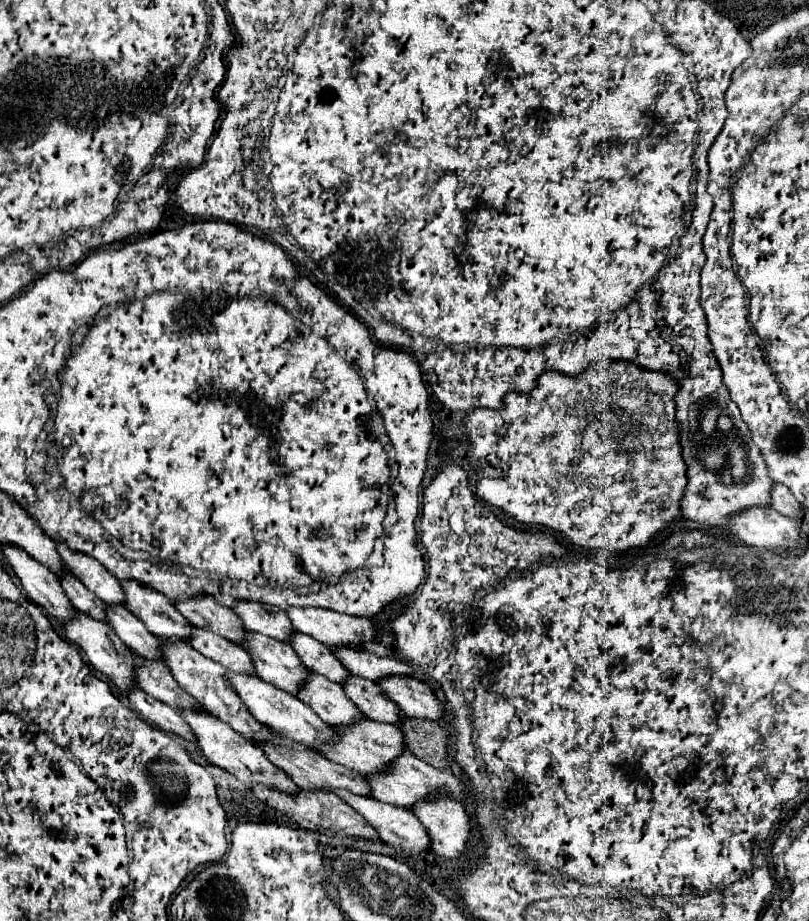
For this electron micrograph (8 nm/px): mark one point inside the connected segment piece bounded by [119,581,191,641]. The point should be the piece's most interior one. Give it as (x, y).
(162, 619)

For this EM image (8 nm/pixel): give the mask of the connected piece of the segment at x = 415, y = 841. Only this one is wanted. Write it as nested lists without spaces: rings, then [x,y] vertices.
[[[339,789],[337,795],[357,813],[361,813],[365,821],[379,833],[379,837],[395,849],[407,853],[429,849],[431,839],[425,827],[409,809],[383,803],[375,797],[355,797],[355,793],[343,793],[343,789]]]

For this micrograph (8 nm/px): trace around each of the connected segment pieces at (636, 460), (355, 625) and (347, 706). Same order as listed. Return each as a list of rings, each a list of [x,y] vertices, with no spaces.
[[[599,361],[593,363],[579,379],[561,375],[557,371],[547,371],[539,377],[537,389],[533,389],[527,395],[509,393],[505,397],[505,409],[493,411],[493,409],[475,409],[465,417],[467,435],[471,441],[469,457],[475,467],[479,467],[481,475],[477,481],[477,497],[487,501],[489,505],[499,507],[507,515],[515,517],[521,523],[535,523],[543,525],[545,529],[563,533],[571,543],[587,547],[587,549],[601,549],[609,554],[621,554],[629,547],[643,547],[649,543],[649,539],[663,529],[667,523],[681,517],[679,501],[683,497],[687,477],[685,477],[685,463],[681,459],[681,445],[677,437],[677,423],[675,423],[675,401],[673,395],[677,393],[677,383],[665,373],[653,373],[645,371],[637,365],[631,365],[627,361]]]
[[[287,609],[287,617],[297,631],[315,637],[319,643],[331,645],[353,645],[361,647],[365,641],[375,639],[375,631],[369,619],[351,617],[347,613],[335,613],[329,609]]]
[[[307,671],[305,685],[299,689],[297,697],[329,725],[347,725],[361,717],[359,709],[345,697],[341,685],[327,681],[321,673]]]

